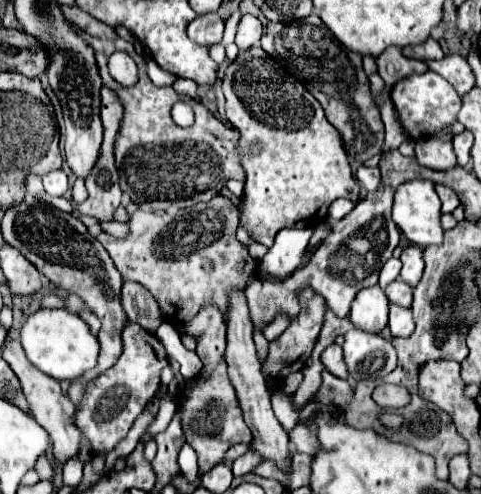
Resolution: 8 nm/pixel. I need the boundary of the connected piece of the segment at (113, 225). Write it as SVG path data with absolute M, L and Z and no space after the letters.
M117 221L103 222L101 228L104 232L116 238L124 238L129 234L128 225Z

